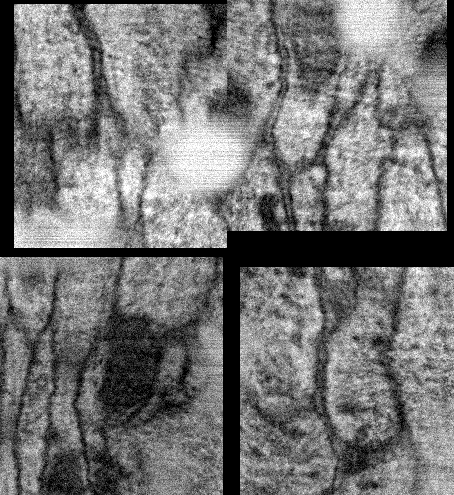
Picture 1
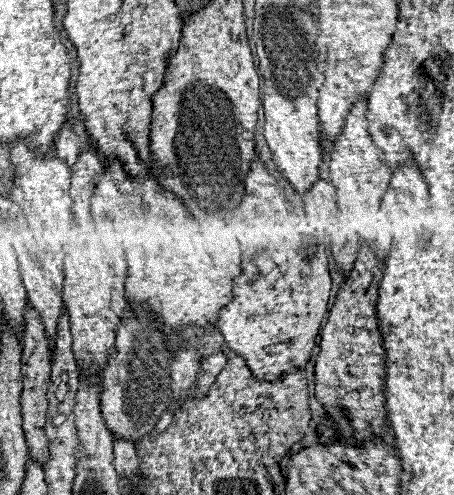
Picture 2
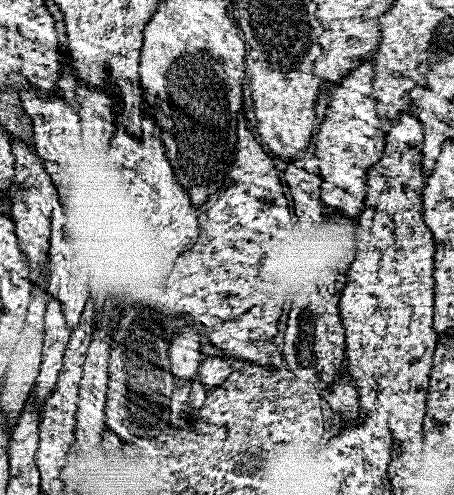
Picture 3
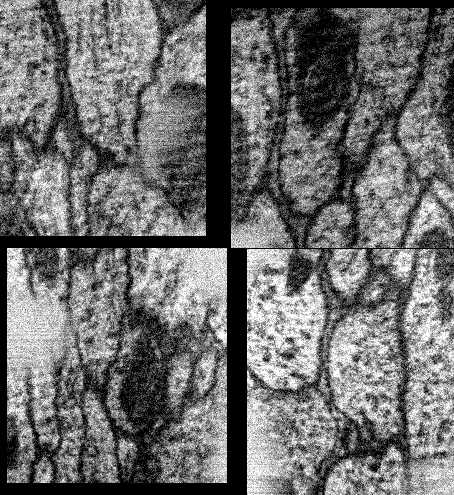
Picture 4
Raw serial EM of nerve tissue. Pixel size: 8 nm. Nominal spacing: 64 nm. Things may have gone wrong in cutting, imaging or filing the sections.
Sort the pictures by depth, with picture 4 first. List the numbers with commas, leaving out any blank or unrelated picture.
4, 2, 1, 3

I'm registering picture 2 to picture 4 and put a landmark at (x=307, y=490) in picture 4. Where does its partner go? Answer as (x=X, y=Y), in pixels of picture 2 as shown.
(x=271, y=483)

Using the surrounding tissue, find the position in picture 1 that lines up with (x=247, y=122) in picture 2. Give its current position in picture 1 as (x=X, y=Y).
(x=259, y=120)

